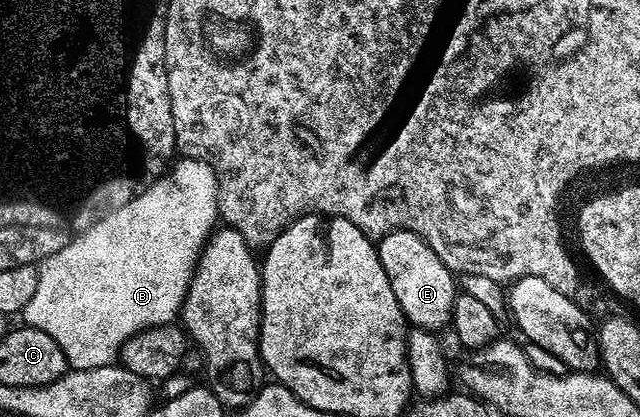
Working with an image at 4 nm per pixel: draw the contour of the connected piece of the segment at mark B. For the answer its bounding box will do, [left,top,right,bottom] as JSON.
[24,165,220,369]

